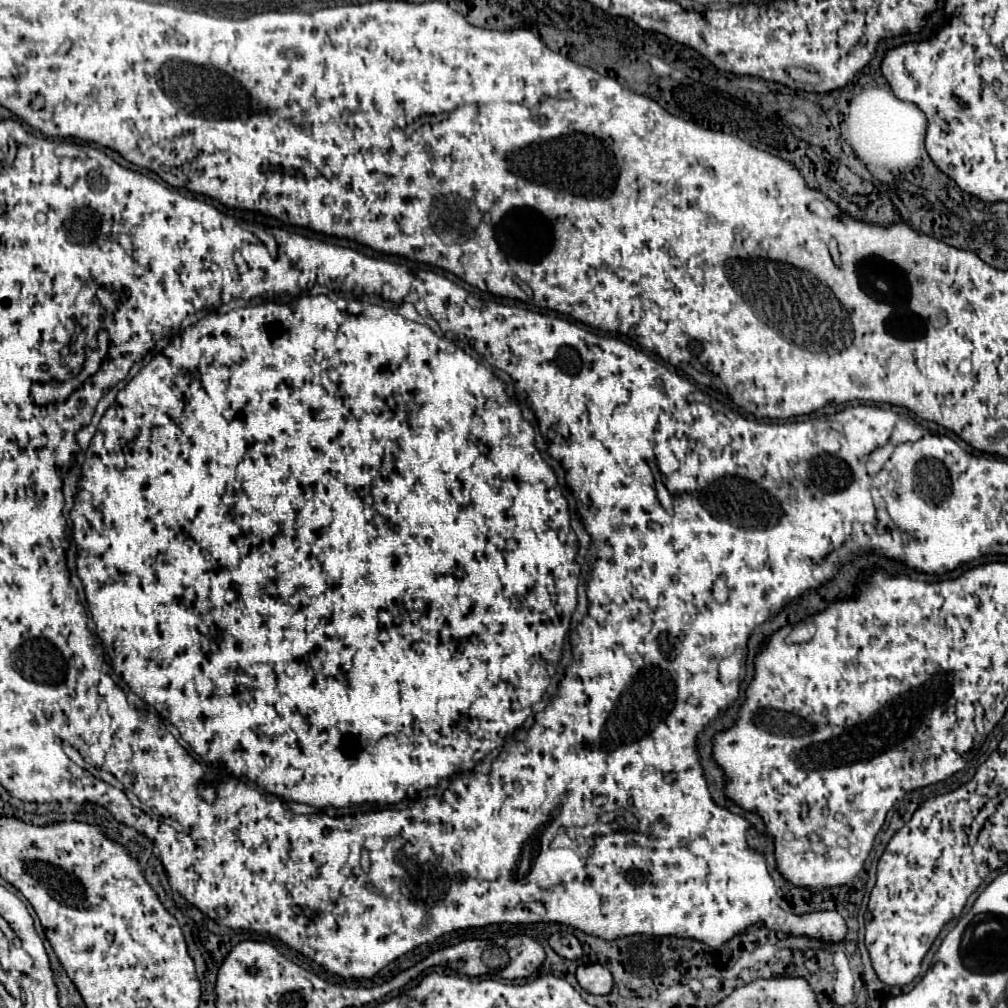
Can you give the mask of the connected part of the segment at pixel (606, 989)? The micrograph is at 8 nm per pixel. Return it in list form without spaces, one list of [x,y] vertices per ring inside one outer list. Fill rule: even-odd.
[[[579,965],[577,981],[591,995],[609,995],[613,989],[613,977],[603,965]]]

